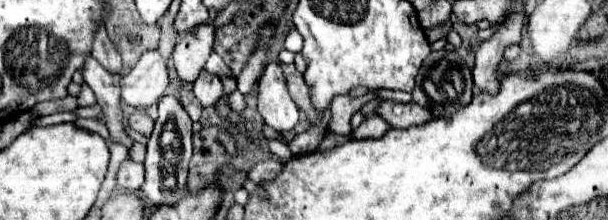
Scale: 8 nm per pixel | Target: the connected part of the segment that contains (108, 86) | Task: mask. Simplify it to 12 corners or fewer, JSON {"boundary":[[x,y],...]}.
{"boundary":[[91,54],[81,72],[103,108],[113,142],[131,148],[119,108],[119,78]]}

